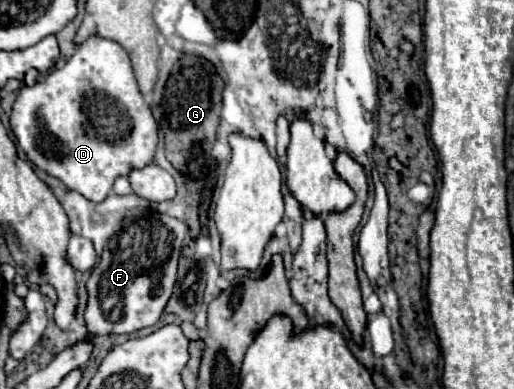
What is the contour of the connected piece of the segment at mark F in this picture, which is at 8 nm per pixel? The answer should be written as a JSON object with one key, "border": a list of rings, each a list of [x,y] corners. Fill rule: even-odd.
{"border":[[[150,215],[136,221],[130,229],[110,239],[100,263],[92,271],[88,287],[88,307],[84,313],[90,335],[134,333],[158,323],[176,283],[178,257],[186,225],[174,217]],[[162,283],[162,287],[152,287]]]}

